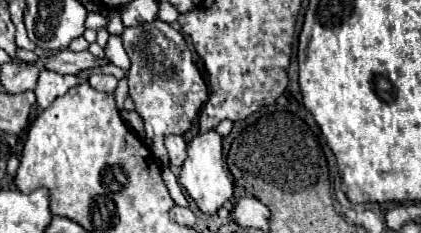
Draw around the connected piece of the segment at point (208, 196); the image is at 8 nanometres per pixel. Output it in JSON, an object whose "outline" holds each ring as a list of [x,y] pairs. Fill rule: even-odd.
{"outline":[[[211,129],[203,135],[195,135],[193,141],[187,147],[187,159],[181,167],[179,183],[185,187],[187,195],[195,201],[195,205],[209,215],[215,215],[217,209],[233,197],[233,183],[227,177],[227,171],[223,167],[223,147],[221,147],[221,135]]]}

